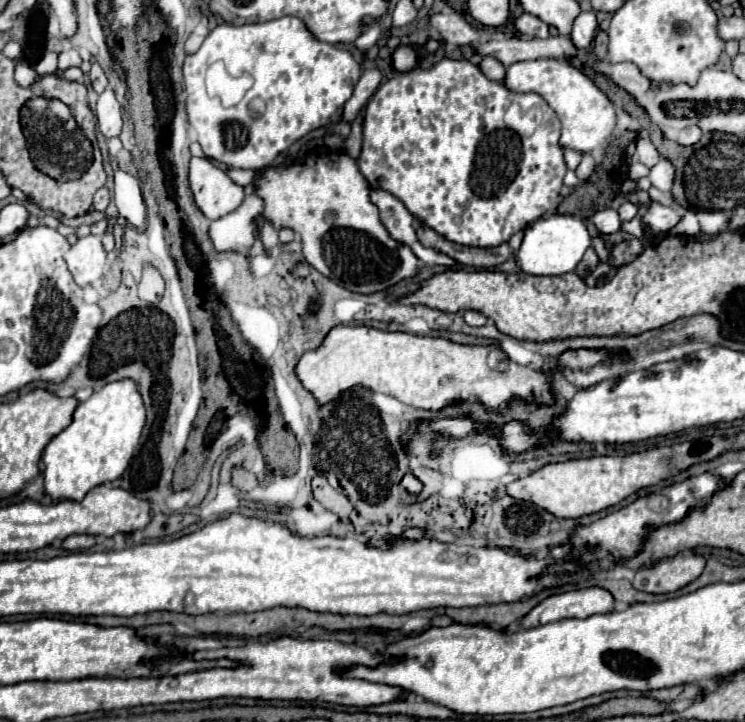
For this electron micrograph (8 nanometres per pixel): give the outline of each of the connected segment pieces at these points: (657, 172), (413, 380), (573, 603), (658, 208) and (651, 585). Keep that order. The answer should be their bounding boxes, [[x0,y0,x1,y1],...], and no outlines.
[[649,158,675,192],[297,326,551,412],[519,588,615,628],[641,202,681,236],[633,554,705,594]]

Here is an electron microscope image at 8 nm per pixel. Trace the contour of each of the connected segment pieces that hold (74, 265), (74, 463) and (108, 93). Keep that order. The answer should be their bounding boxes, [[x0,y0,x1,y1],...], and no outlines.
[[65,234,107,288],[41,380,145,502],[95,88,123,138]]

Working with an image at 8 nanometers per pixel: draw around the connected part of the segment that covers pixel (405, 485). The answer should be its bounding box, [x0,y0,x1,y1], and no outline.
[399,472,423,496]

